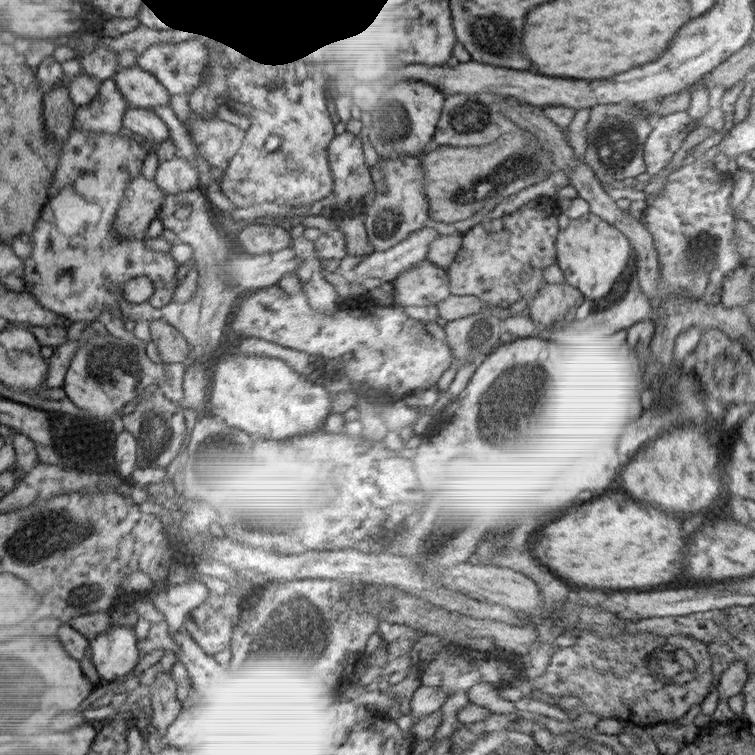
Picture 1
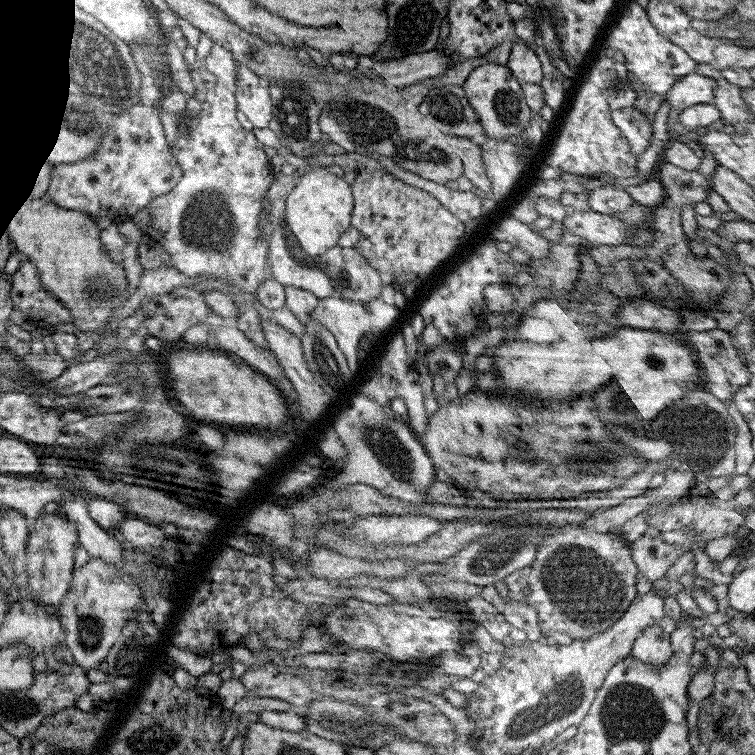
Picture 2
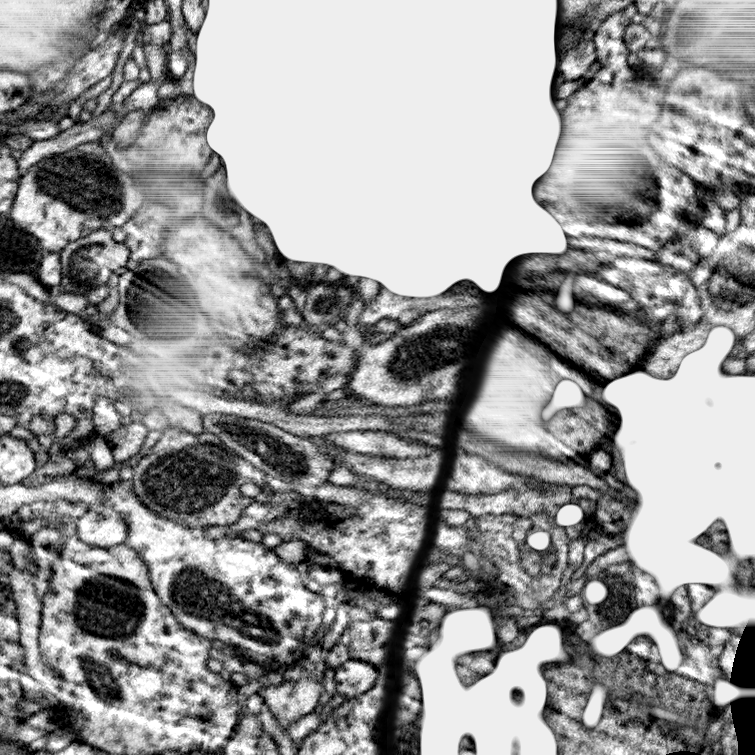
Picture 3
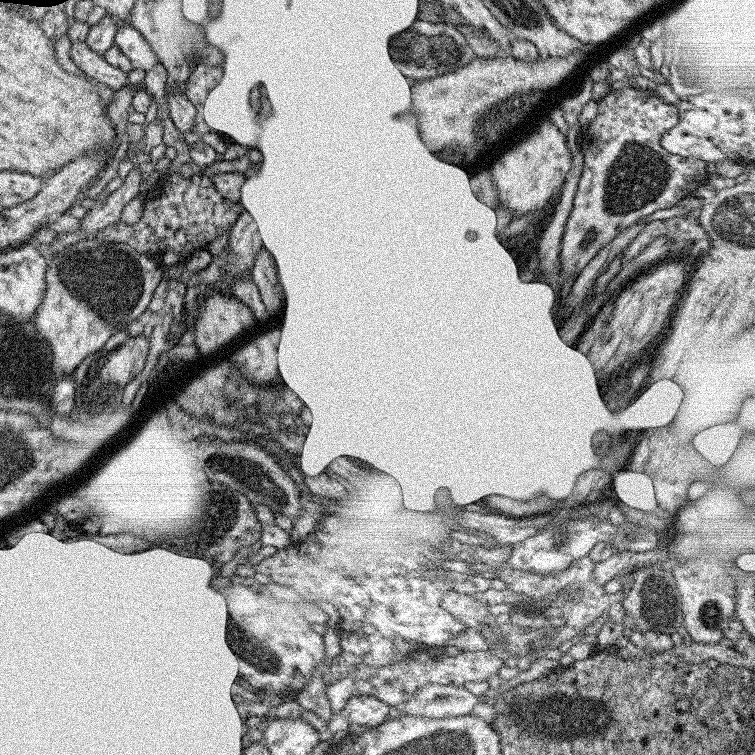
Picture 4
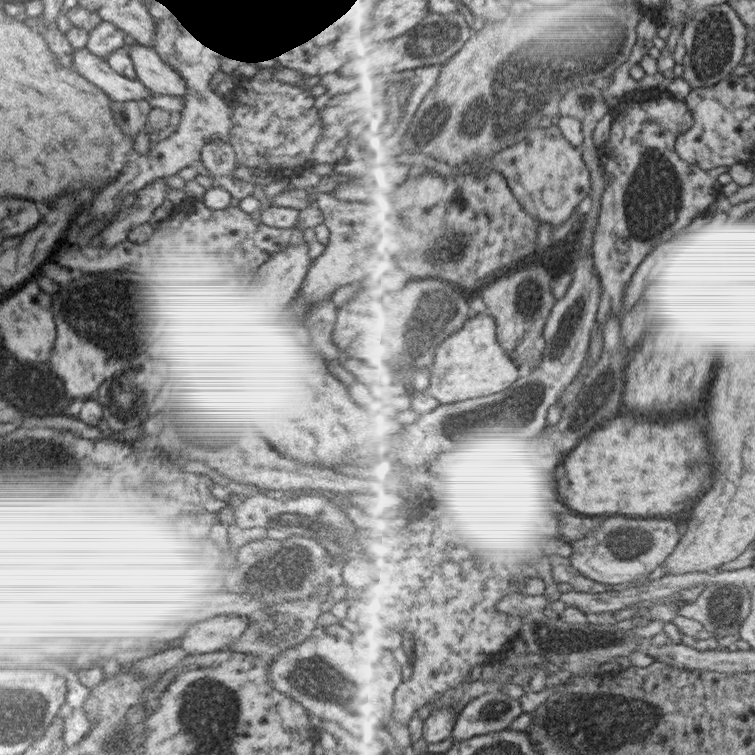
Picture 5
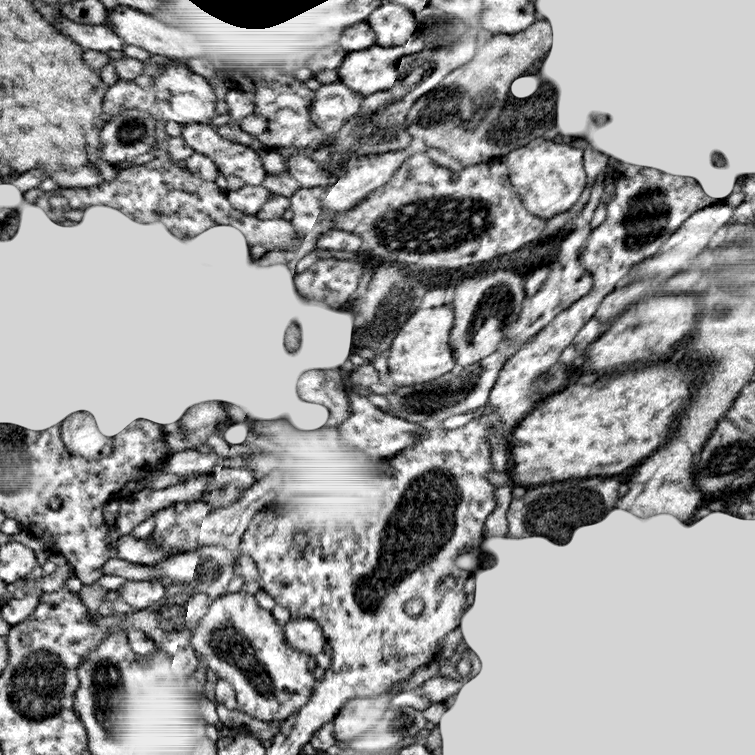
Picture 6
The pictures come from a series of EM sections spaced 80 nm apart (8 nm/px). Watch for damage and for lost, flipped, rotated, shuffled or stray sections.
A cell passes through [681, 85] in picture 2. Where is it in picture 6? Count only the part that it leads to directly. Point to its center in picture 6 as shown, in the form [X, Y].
[134, 27]

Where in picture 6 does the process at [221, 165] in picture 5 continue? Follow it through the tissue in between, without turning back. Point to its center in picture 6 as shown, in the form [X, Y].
[233, 159]

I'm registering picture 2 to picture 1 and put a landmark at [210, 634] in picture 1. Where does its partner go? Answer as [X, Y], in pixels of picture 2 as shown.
[657, 564]

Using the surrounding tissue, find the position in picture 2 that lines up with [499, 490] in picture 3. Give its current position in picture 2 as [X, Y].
[256, 531]

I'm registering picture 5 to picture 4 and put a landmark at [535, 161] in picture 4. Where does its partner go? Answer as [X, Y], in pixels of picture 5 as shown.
[560, 181]

